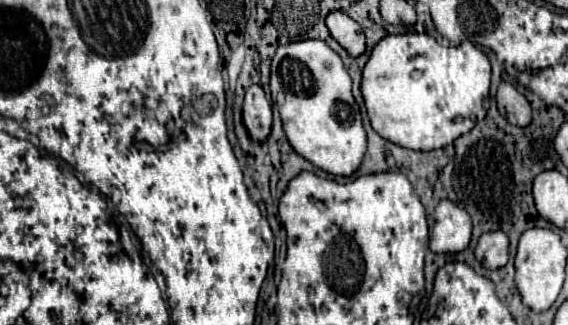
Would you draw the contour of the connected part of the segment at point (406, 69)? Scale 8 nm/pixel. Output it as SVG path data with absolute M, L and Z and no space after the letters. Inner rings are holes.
M426 32L386 36L374 46L364 66L360 92L366 104L370 124L384 140L390 140L410 150L436 150L470 132L476 122L486 116L484 102L490 94L490 60L480 48L470 42L446 48Z

